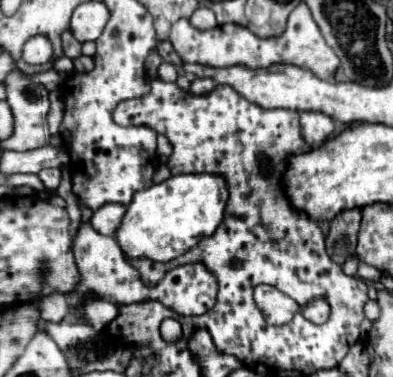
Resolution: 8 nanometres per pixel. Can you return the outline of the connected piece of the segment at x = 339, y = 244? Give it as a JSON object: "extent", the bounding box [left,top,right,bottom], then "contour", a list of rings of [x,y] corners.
{"extent":[326,209,360,263],"contour":[[[348,209],[330,221],[330,233],[326,237],[326,249],[332,261],[344,263],[354,255],[356,235],[360,229],[360,209]]]}

